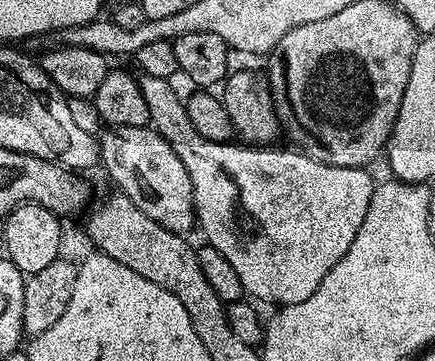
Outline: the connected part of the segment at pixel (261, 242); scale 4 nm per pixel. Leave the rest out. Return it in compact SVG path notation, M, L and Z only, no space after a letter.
M139 75L138 85L144 94L144 102L148 102L150 124L154 131L159 132L170 143L172 150L176 150L180 162L184 162L184 170L188 170L188 178L192 182L192 194L194 195L196 224L200 232L202 228L203 234L206 235L205 243L211 248L220 250L220 254L224 254L224 258L228 258L228 262L232 262L232 270L236 270L236 274L240 274L243 293L247 297L255 296L255 298L250 297L255 301L263 300L266 304L274 304L273 306L299 304L304 302L304 298L312 298L316 286L320 286L320 282L324 282L324 274L328 274L328 270L332 270L332 266L336 266L336 262L340 262L340 258L344 258L344 254L348 254L348 246L352 246L352 240L359 233L360 226L364 226L364 216L368 214L368 204L372 202L372 194L376 187L376 180L369 176L369 171L366 168L332 166L324 162L316 162L311 156L306 156L300 151L285 152L284 149L278 148L279 146L251 146L245 142L206 140L200 134L196 134L196 126L192 126L192 122L188 122L183 97L181 95L178 97L178 92L173 88L173 83L170 80Z

